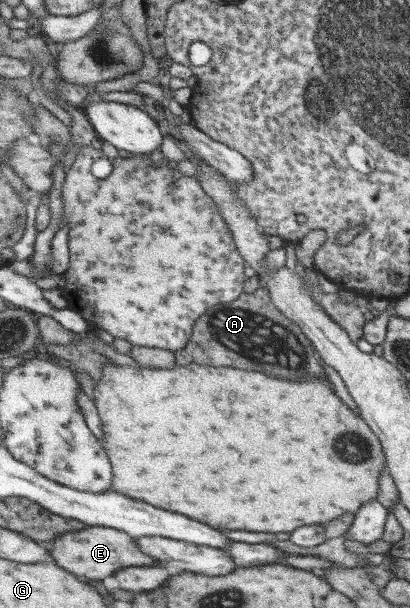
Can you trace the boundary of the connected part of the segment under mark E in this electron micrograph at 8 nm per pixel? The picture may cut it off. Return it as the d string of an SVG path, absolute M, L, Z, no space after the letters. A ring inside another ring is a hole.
M88 525L76 532L66 532L47 545L49 554L59 566L81 578L91 580L100 581L102 578L108 578L116 570L128 568L128 566L158 566L160 564L156 558L142 551L137 539L130 533L114 527Z

